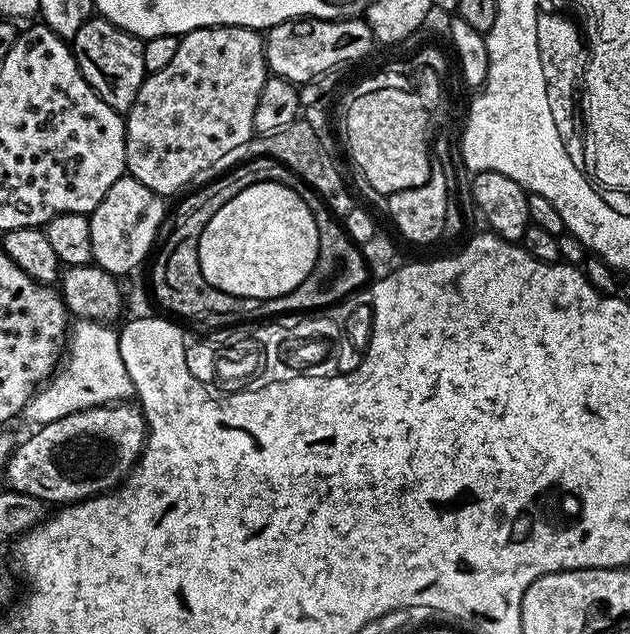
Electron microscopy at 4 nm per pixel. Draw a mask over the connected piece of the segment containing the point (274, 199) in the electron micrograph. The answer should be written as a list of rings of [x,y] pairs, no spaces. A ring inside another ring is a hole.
[[[257,181],[241,189],[237,197],[225,201],[225,205],[213,213],[213,221],[209,221],[209,225],[205,225],[205,233],[201,233],[199,260],[201,273],[218,291],[224,295],[266,301],[297,289],[297,285],[309,277],[319,259],[319,230],[309,205],[297,197],[295,190],[294,187],[274,181]]]

